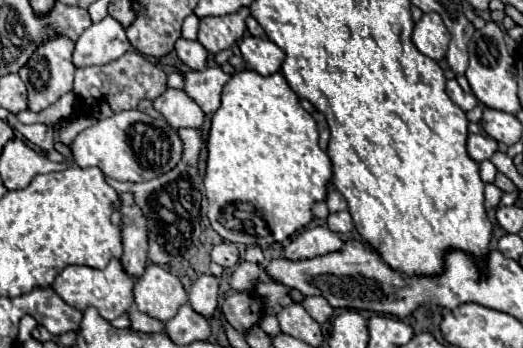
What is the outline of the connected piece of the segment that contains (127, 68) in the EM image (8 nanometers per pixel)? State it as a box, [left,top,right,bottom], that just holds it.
[73,51,167,113]

